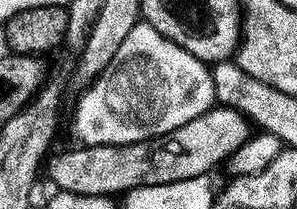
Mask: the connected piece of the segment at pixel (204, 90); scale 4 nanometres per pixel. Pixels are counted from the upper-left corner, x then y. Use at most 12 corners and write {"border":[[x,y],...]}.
{"border":[[150,24],[118,56],[146,57],[170,131],[217,104],[212,69]]}

